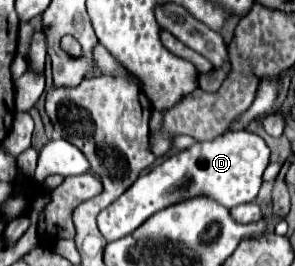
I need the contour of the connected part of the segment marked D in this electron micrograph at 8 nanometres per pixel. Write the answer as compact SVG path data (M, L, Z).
M228 131L210 143L194 143L188 149L168 157L148 173L140 175L134 185L122 193L110 207L98 215L98 229L106 241L116 241L138 229L148 217L192 199L196 195L218 201L226 209L254 201L262 185L262 173L268 165L268 153L264 139L250 131Z

